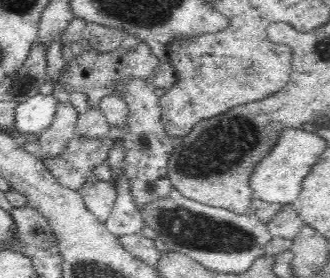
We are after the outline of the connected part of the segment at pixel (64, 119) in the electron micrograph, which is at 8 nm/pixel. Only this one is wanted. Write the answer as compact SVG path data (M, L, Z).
M67 102L67 104L59 103L51 126L38 138L43 152L41 157L43 161L47 158L57 158L65 152L69 140L76 136L79 116L80 114L77 113L75 106L70 102Z

